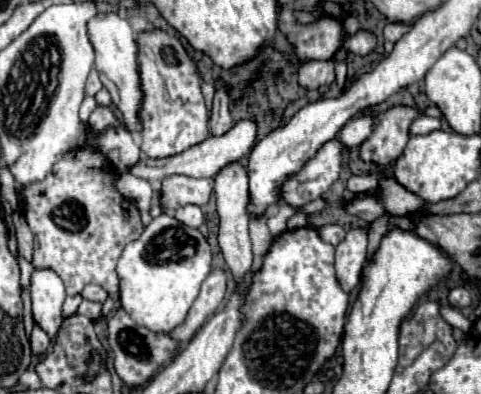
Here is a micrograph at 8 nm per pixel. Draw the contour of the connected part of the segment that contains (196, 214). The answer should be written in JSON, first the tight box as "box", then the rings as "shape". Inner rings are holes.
{"box":[174,205,204,227],"shape":[[[184,205],[180,209],[176,209],[174,217],[182,223],[186,223],[188,227],[200,227],[204,223],[204,215],[200,211],[198,205]]]}

